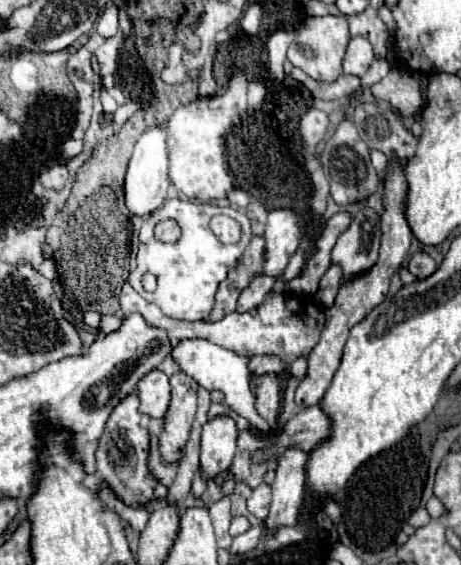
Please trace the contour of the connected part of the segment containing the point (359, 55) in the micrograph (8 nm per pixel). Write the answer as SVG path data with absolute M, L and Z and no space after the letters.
M351 38L349 46L347 46L347 54L343 58L343 72L345 74L355 74L355 76L363 76L367 72L367 68L373 62L373 48L369 44L369 40L365 38Z

